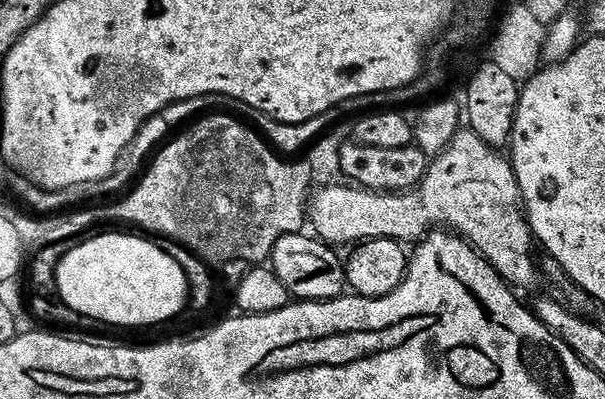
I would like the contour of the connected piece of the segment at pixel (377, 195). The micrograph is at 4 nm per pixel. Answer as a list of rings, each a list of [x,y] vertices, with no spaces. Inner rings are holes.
[[[469,127],[459,128],[456,136],[442,152],[437,154],[427,166],[425,179],[415,189],[406,194],[392,194],[382,190],[368,189],[359,185],[332,185],[324,188],[311,198],[308,217],[312,219],[314,232],[328,245],[342,245],[358,239],[388,237],[396,241],[423,240],[425,233],[436,225],[452,226],[451,232],[464,237],[484,259],[493,265],[499,273],[502,265],[510,265],[514,273],[530,273],[530,277],[514,277],[511,286],[530,289],[540,281],[539,266],[534,263],[534,253],[526,240],[531,240],[530,222],[521,204],[518,180],[515,178],[513,164],[498,155],[493,146],[480,139],[477,132]],[[507,229],[510,234],[505,237],[502,232]]]

